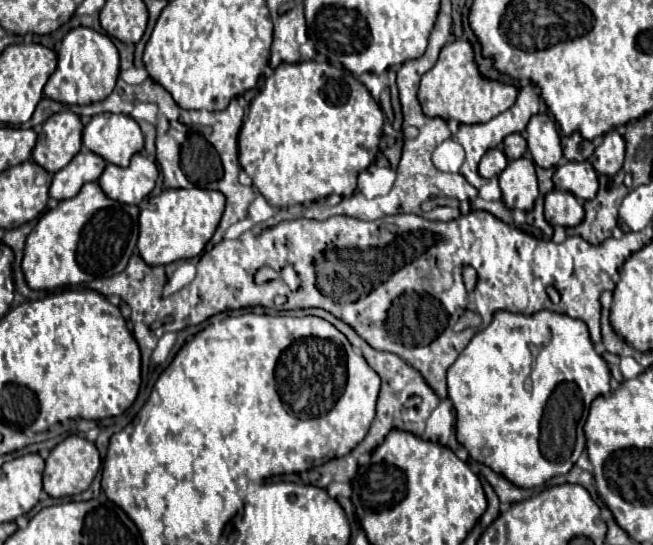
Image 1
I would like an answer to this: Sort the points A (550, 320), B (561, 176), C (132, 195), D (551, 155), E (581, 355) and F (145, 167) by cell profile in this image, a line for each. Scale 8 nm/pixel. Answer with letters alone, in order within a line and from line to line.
A E
B
C F
D

